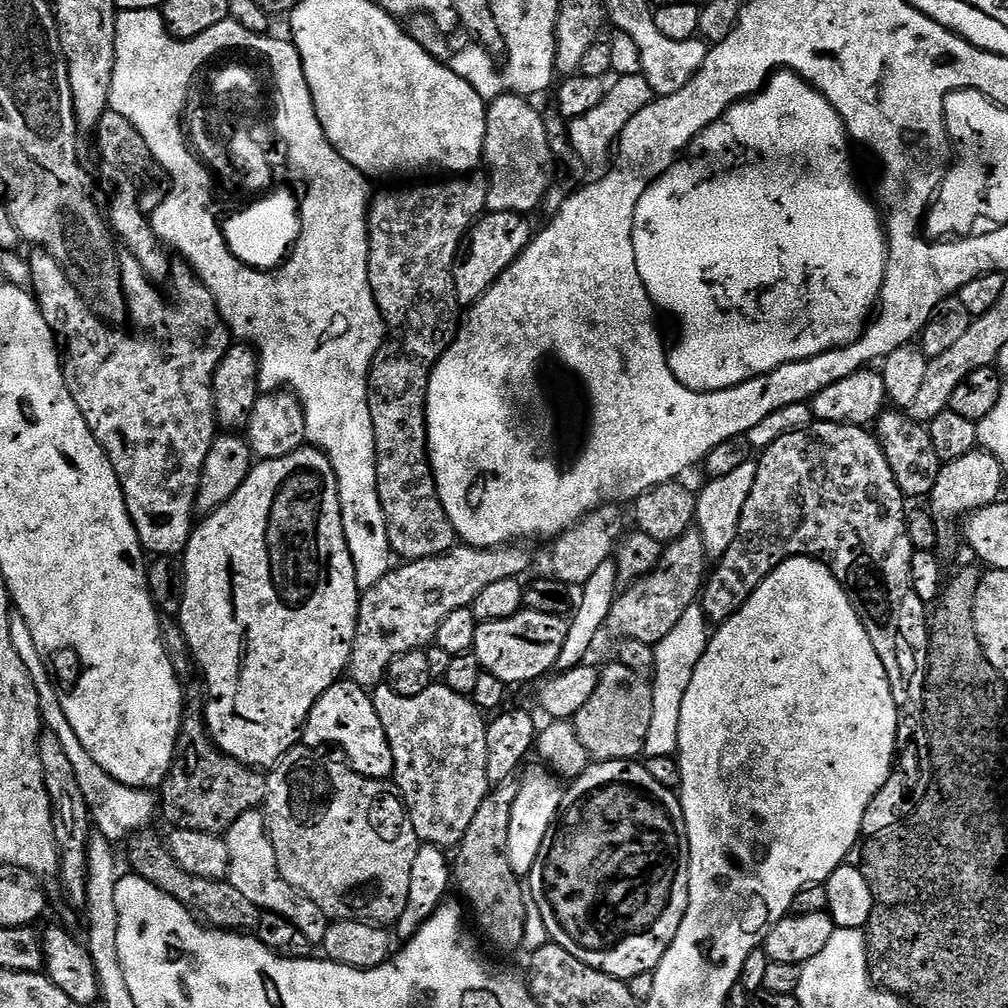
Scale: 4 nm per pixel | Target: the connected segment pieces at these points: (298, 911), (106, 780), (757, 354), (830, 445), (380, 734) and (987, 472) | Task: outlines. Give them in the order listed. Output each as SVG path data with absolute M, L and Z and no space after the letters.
M253 810L242 814L228 828L226 839L230 850L230 870L226 879L234 886L234 890L250 898L256 908L282 914L282 918L294 922L294 926L298 926L298 930L302 930L302 934L310 938L313 946L323 945L330 918L307 894L290 886L290 882L286 882L286 878L280 873L276 851L272 839L268 837L268 821L264 819L263 811Z
M55 681L44 684L44 692L39 694L41 705L41 719L51 732L56 732L62 738L62 742L67 749L68 756L73 760L74 770L79 780L81 780L84 799L89 806L93 825L98 829L99 835L105 836L107 840L113 842L127 841L138 832L145 831L148 824L155 816L158 816L158 800L152 797L151 791L126 786L120 783L106 770L90 757L89 751L82 746L78 736L74 733L74 728L70 726L69 718L66 712L62 710L62 702L59 693L59 687Z
M780 70L768 77L764 87L755 96L739 100L725 110L688 145L686 155L661 172L646 190L646 194L638 198L638 206L632 219L634 258L638 274L653 304L661 313L669 312L680 323L680 345L671 349L668 365L672 367L672 373L676 375L678 382L682 382L682 386L695 392L726 390L755 376L778 370L778 366L809 360L836 348L847 348L864 335L866 325L880 299L880 292L884 289L884 272L888 268L888 242L881 213L880 216L876 213L877 205L872 205L864 197L863 190L856 185L848 144L850 145L848 129L845 128L838 110L830 106L828 99L795 72Z
M822 420L790 434L782 434L782 438L759 453L754 490L750 490L750 498L746 498L738 534L730 550L719 557L717 564L720 565L711 569L702 589L704 615L713 625L719 626L745 604L748 595L786 558L811 556L828 561L833 571L840 575L845 587L853 592L857 612L886 667L895 706L901 719L908 723L902 724L896 732L899 760L919 759L926 752L927 744L924 744L922 732L915 730L911 723L917 722L920 717L916 712L920 712L920 700L923 700L920 695L925 690L931 638L927 605L914 590L910 574L915 549L907 528L908 513L904 503L906 497L898 482L894 482L894 470L890 470L890 462L886 462L880 441L867 427Z
M341 679L330 690L318 698L318 702L310 710L308 721L302 729L302 740L309 748L323 749L323 744L337 744L346 757L347 763L358 774L369 776L371 780L388 780L394 773L394 754L390 750L390 742L386 738L386 730L382 730L382 718L378 718L375 699L360 685L352 683L351 679Z
M983 450L971 452L957 460L949 460L941 467L938 482L934 482L934 490L930 497L932 503L930 511L937 528L936 548L941 553L948 552L955 546L956 536L958 540L956 519L959 521L987 504L997 503L1001 499L1004 472L1006 472L1005 465L1000 463L999 458Z

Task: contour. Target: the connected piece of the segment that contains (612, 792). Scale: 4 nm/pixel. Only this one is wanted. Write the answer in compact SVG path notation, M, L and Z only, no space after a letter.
M602 760L599 762L589 763L589 766L585 770L585 772L581 774L581 776L576 777L575 780L571 781L571 783L567 785L566 791L563 793L562 799L559 801L558 804L558 817L559 816L560 824L554 825L553 828L549 830L549 832L545 831L543 833L542 839L539 841L538 844L538 847L540 847L540 849L537 850L536 856L534 852L534 859L531 861L530 864L530 869L532 868L532 873L529 874L528 880L526 876L526 888L527 891L530 893L530 900L531 903L534 905L535 911L536 908L538 911L540 911L540 920L542 923L544 923L545 930L548 931L547 939L551 941L551 943L562 946L566 950L570 950L570 954L574 954L574 958L578 958L582 962L586 962L586 966L596 968L599 972L605 972L606 974L610 974L614 978L618 978L619 980L623 980L625 982L629 982L630 980L634 979L636 975L646 974L647 972L655 972L657 966L662 962L662 958L666 954L666 950L670 946L670 942L674 942L674 938L678 934L678 926L682 926L682 918L684 917L684 915L686 914L686 910L688 909L688 879L690 878L690 842L688 841L688 827L686 826L686 822L684 821L684 811L682 810L682 806L680 805L679 795L677 795L677 793L673 791L673 789L671 792L671 790L668 789L662 781L655 780L655 778L652 777L651 774L648 773L642 765L640 765L640 762L633 762L630 760Z

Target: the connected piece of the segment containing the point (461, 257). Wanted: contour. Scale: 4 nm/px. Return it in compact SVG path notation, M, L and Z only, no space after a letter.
M488 212L472 225L452 267L456 298L461 305L475 304L488 291L488 287L524 253L534 235L534 228L528 225L528 220L527 215L518 212Z

